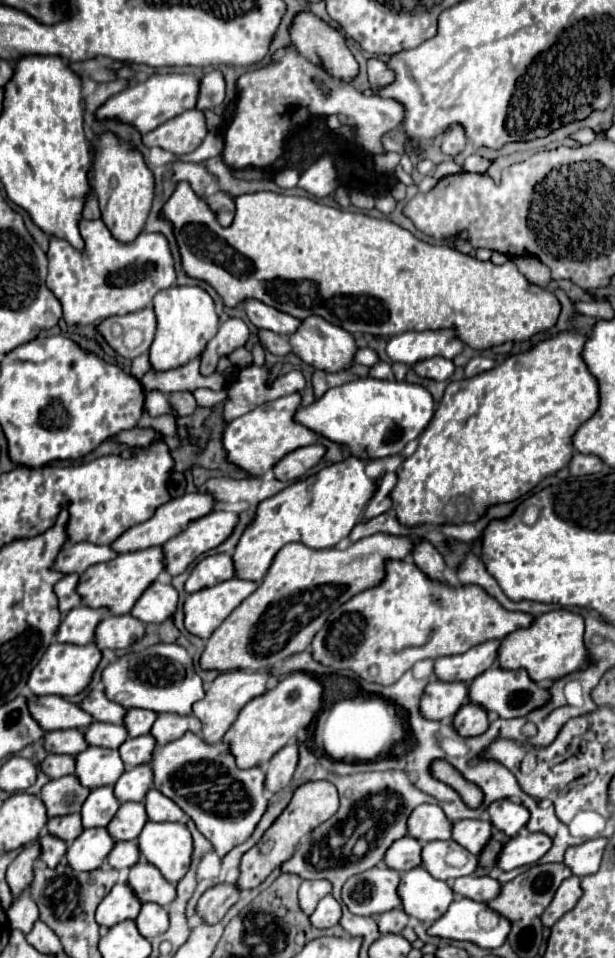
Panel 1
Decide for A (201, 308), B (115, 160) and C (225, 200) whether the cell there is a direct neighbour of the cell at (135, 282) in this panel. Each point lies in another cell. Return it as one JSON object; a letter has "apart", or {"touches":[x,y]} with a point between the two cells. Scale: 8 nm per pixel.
{"A":{"touches":[159,291]},"B":{"touches":[114,237]},"C":"apart"}

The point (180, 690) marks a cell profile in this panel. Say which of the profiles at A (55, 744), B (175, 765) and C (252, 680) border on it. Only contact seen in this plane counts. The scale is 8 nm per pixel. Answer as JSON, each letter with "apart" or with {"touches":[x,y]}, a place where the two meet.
{"A":"apart","B":"apart","C":{"touches":[198,699]}}

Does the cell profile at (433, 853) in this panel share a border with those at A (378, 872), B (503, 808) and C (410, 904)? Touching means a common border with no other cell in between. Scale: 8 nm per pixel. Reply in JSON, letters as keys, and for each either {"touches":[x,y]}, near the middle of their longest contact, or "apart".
{"A":"apart","B":"apart","C":{"touches":[432,875]}}

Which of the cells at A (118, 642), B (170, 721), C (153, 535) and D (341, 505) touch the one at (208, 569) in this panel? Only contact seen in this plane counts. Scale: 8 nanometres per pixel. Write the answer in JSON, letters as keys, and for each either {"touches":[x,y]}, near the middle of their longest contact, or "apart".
{"A":"apart","B":"apart","C":"apart","D":{"touches":[233,566]}}

